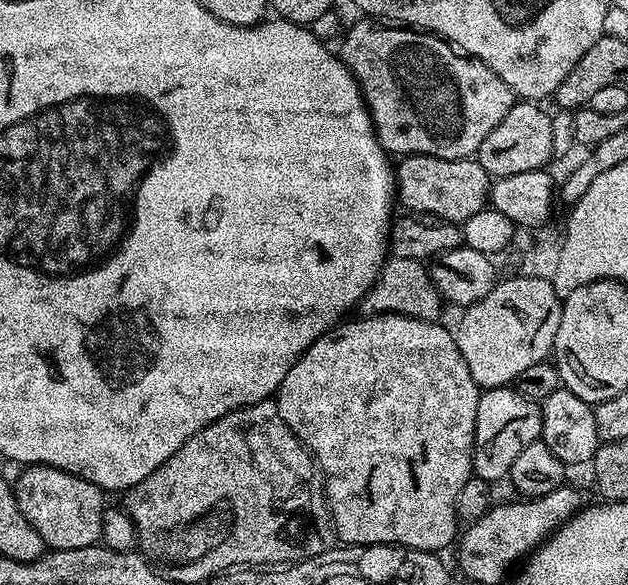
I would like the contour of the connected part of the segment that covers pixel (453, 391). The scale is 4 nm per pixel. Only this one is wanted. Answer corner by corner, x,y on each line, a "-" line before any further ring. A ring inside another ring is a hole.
378,313
376,315
365,315
360,318
362,321
349,321
338,324
329,332
322,335
315,343
311,343
311,347
307,347
307,351
302,353
301,358
293,364
291,371
287,371
287,375
283,379
283,383
278,387
275,400
279,407
279,415
283,415
283,423
287,423
287,427
291,427
291,431
299,440
305,444
306,449
313,455
316,468
322,474
326,473
329,478
323,481
323,496
328,504
329,512
333,519
333,528
335,537
342,546
345,547
378,547
377,545
389,545
388,547
404,547
407,549
422,549
425,553
437,553
454,544
459,537
459,522
457,520
457,512
455,511
455,499
459,499
459,491
463,491
463,483
467,483
467,479
473,476
473,436
475,435
475,415
479,411
479,399
482,390
475,383
475,379
471,375
471,371
467,371
467,363
463,359
463,355
457,346
456,336
452,332
449,333
437,321
424,321
423,319
415,319
408,317
402,313

